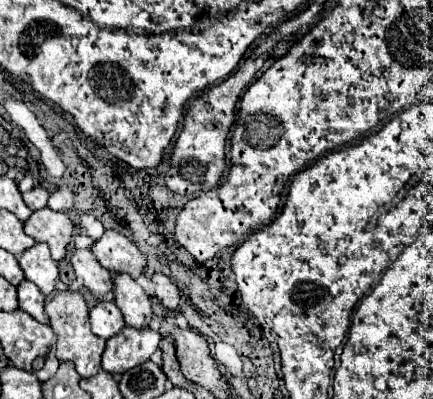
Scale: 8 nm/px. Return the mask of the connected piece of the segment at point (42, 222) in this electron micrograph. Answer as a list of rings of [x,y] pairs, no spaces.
[[[48,206],[32,212],[24,222],[24,232],[36,242],[46,242],[50,246],[52,258],[62,260],[66,256],[66,246],[72,238],[72,220],[64,212],[54,212]]]

